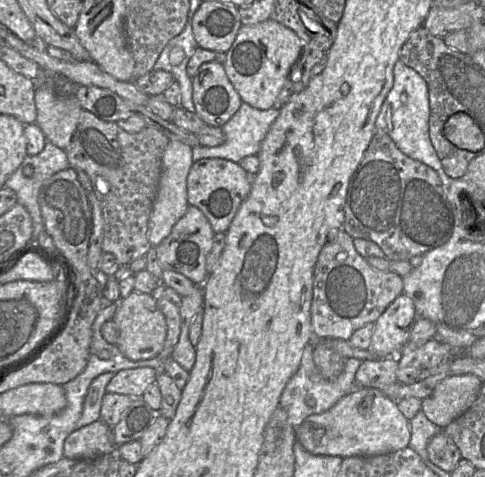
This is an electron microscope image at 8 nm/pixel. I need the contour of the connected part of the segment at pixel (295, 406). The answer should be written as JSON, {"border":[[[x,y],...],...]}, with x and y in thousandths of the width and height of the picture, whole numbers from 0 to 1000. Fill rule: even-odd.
{"border":[[[643,715],[627,727],[619,765],[610,782],[592,801],[575,841],[575,849],[594,866],[598,889],[608,897],[614,895],[635,872],[662,868],[682,857],[699,839],[724,824],[726,818],[736,811],[732,805],[732,790],[742,765],[746,763],[742,753],[713,753],[705,782],[689,797],[676,797],[658,782],[658,776],[647,761],[647,730],[649,725]],[[633,836],[649,836],[649,851],[637,851],[633,847]]]}

